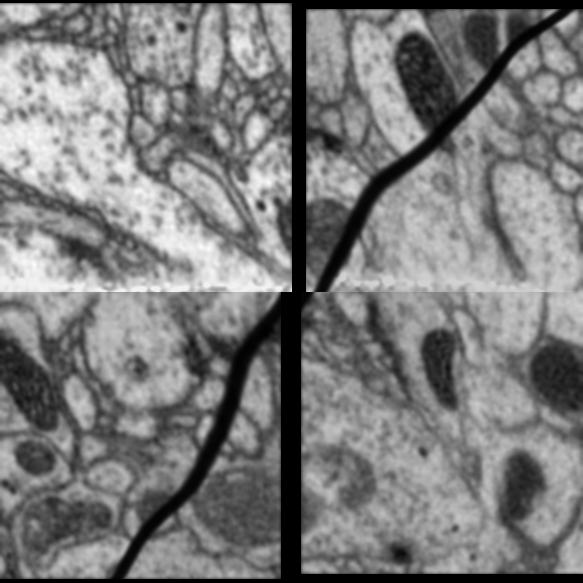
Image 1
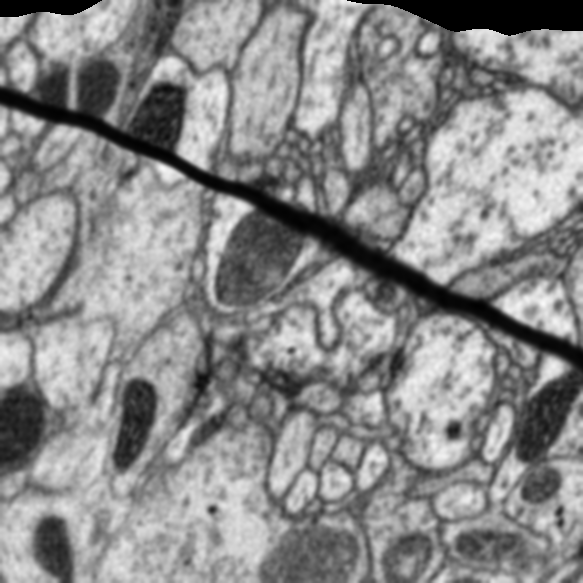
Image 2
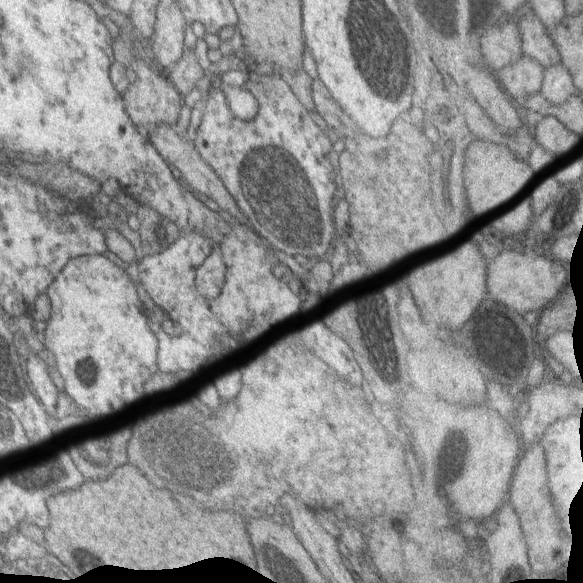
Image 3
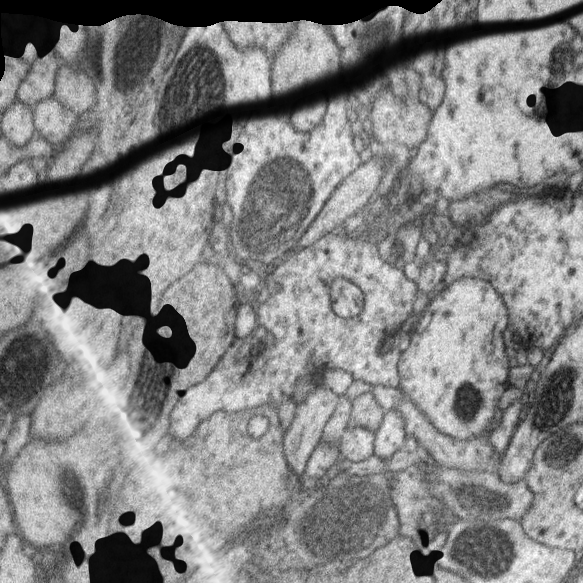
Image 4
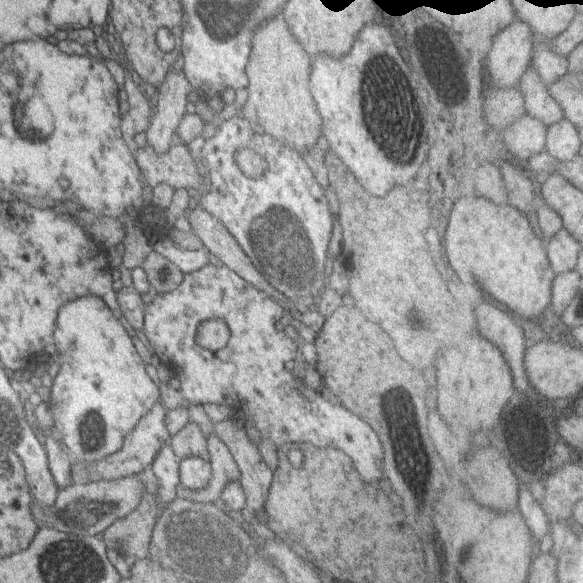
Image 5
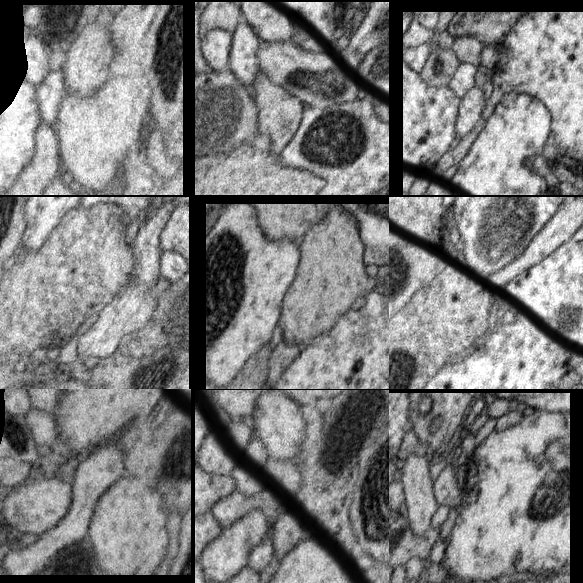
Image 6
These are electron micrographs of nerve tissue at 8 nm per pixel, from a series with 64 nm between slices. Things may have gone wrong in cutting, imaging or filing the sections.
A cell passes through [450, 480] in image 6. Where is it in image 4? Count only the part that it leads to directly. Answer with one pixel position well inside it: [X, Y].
[434, 88]

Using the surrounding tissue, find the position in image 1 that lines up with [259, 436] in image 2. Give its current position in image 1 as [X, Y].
[310, 382]

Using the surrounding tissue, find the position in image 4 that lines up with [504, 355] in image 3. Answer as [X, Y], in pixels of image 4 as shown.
[17, 380]

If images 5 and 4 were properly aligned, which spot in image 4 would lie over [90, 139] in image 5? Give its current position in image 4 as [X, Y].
[478, 110]

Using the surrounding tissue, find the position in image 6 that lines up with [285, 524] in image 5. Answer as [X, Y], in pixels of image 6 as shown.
[114, 289]

